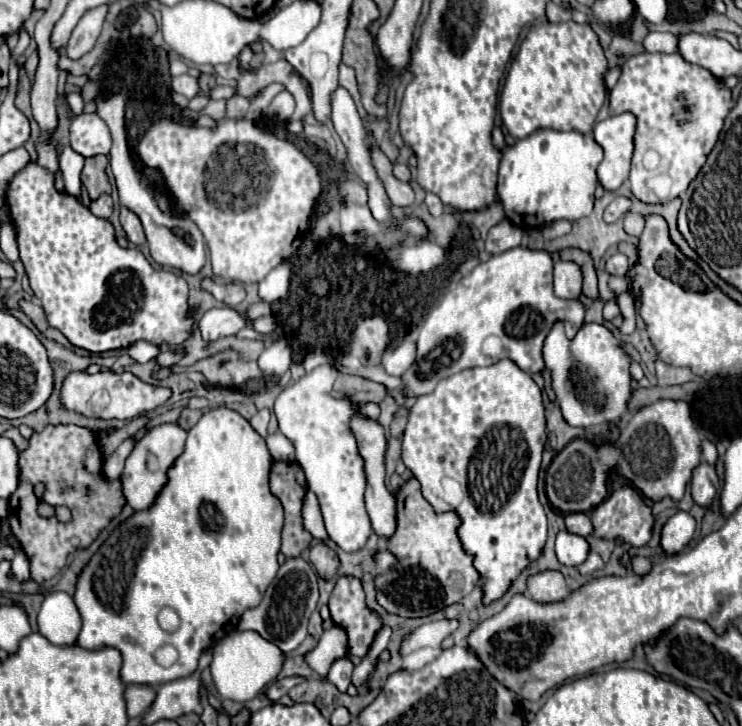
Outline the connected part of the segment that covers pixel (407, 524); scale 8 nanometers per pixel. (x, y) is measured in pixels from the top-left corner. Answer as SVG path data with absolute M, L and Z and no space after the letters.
M411 478L407 480L401 490L397 492L397 532L387 540L387 548L397 556L399 564L393 566L389 572L383 572L375 578L377 586L377 600L379 604L393 614L399 616L429 616L437 612L439 608L451 606L459 602L463 596L467 596L481 580L481 574L473 568L473 556L469 556L461 548L461 540L457 536L457 512L435 512L433 506L423 498L421 494L421 484Z

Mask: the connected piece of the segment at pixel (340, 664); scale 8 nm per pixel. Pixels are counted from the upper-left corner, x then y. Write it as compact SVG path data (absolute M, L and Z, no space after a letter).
M341 656L333 662L327 678L329 682L333 682L341 692L347 692L347 686L351 684L351 674L353 674L353 662L349 660L349 656Z

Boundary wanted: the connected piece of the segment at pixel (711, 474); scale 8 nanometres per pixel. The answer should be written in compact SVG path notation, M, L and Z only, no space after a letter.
M701 460L701 464L697 468L693 468L693 474L691 474L693 500L701 506L709 506L715 500L719 488L721 488L721 482L719 482L713 466L709 466L705 460Z

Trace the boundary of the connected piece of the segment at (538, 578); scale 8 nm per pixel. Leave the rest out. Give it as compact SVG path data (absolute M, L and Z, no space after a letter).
M545 570L527 578L527 592L537 602L557 602L569 594L561 572Z

